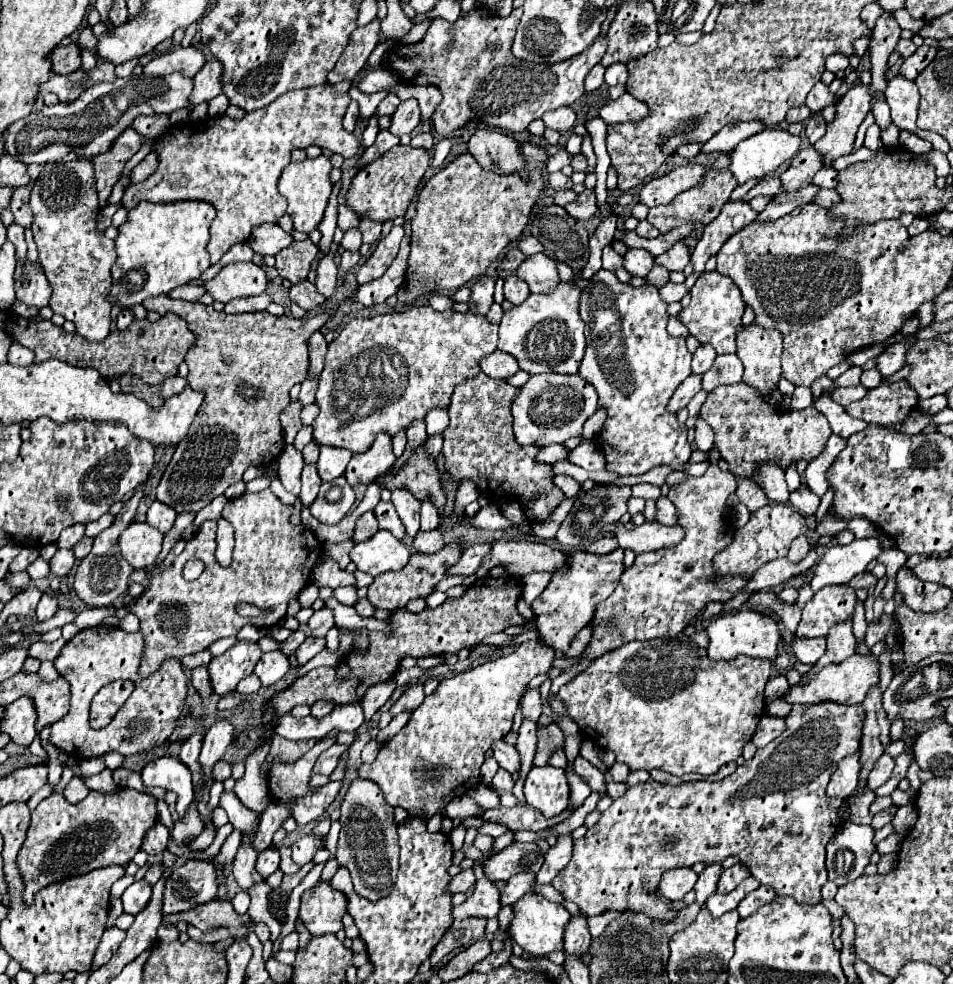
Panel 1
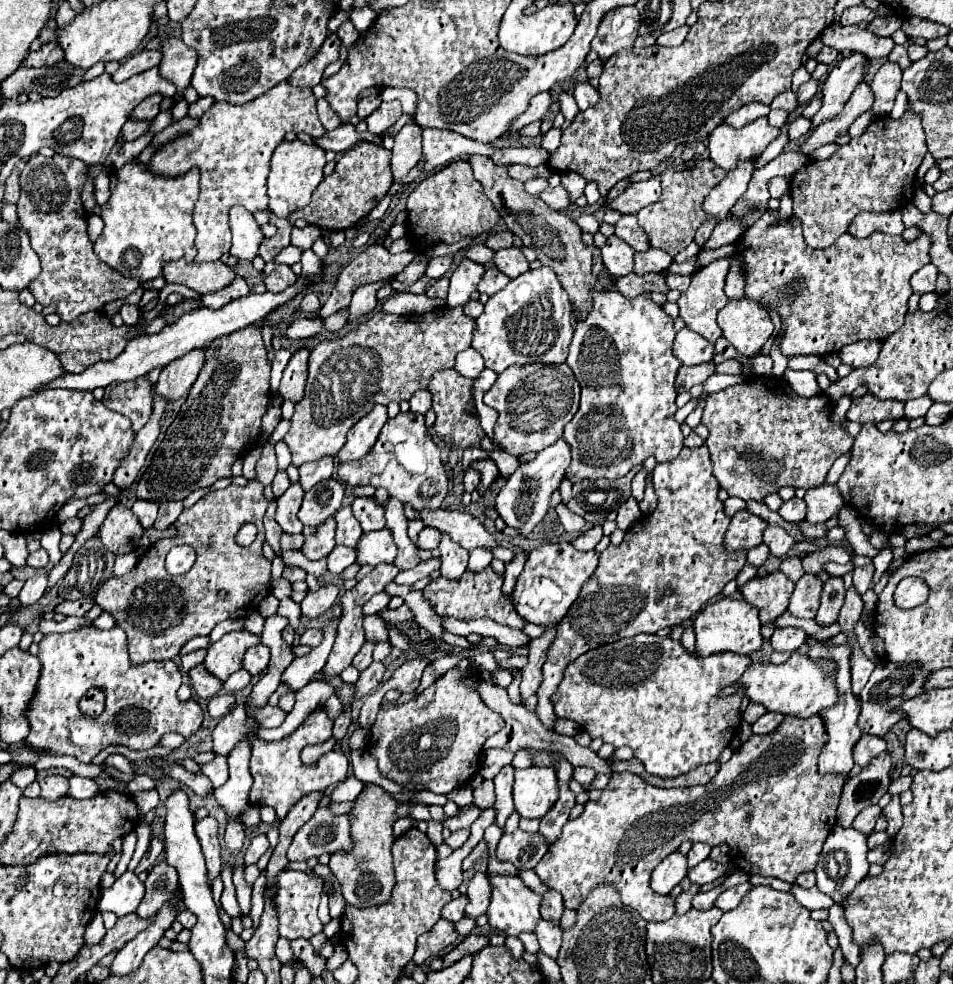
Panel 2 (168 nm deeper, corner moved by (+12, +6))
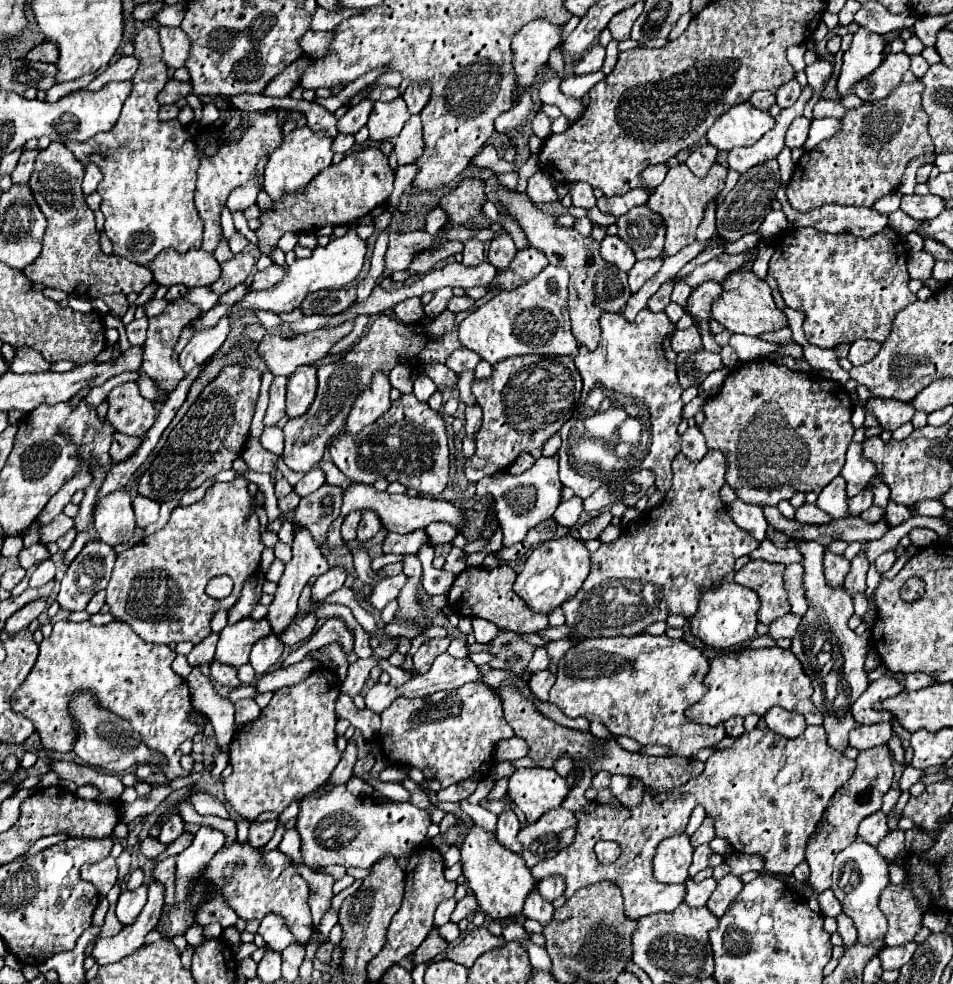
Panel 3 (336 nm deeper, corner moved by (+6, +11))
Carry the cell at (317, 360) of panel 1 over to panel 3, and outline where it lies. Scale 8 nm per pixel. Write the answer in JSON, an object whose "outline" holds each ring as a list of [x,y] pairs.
{"outline":[[[301,366],[287,378],[287,416],[295,418],[307,412],[315,398],[317,376],[315,366]]]}

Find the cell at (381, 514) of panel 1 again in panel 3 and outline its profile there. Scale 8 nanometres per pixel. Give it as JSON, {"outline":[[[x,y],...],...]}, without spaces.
{"outline":[[[365,510],[362,512],[361,522],[357,528],[357,538],[359,540],[369,540],[371,536],[375,536],[381,530],[381,520],[377,514],[372,510]]]}

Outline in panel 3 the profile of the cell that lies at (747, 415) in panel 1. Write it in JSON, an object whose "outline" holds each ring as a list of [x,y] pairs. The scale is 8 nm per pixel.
{"outline":[[[757,358],[757,360],[751,360],[751,362],[745,362],[739,366],[739,370],[733,370],[729,372],[727,380],[723,382],[721,390],[717,396],[709,398],[707,404],[705,404],[705,422],[701,424],[701,432],[705,434],[705,440],[707,440],[707,448],[717,448],[723,452],[725,456],[725,464],[727,464],[727,484],[735,490],[737,498],[741,498],[743,502],[751,502],[751,504],[757,504],[757,506],[777,506],[779,500],[789,500],[795,492],[821,492],[823,486],[827,486],[843,468],[843,462],[845,462],[845,450],[847,446],[851,444],[853,440],[853,434],[855,434],[855,428],[851,424],[851,412],[853,412],[853,402],[849,398],[849,392],[845,390],[843,384],[839,382],[833,382],[833,380],[827,380],[819,374],[805,374],[805,372],[793,372],[789,370],[785,364],[775,364],[775,362],[769,362],[767,358]]]}

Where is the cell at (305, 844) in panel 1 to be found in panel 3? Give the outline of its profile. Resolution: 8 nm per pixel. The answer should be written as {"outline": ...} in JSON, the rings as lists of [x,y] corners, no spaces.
{"outline":[[[337,786],[331,792],[313,792],[299,806],[295,828],[301,834],[301,858],[313,870],[327,864],[369,868],[385,854],[405,856],[425,840],[431,824],[427,812],[411,802],[387,802],[381,806],[371,796],[353,796],[345,786]]]}

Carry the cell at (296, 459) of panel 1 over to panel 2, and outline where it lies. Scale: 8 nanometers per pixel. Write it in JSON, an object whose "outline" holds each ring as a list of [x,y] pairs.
{"outline":[[[279,471],[279,473],[275,475],[275,479],[273,479],[273,485],[271,485],[273,495],[275,495],[275,497],[281,497],[281,495],[287,491],[287,487],[289,487],[289,477],[287,477],[285,471]]]}

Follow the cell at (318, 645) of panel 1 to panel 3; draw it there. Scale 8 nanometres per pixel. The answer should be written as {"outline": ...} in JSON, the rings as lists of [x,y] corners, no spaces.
{"outline":[[[327,618],[315,632],[313,636],[299,650],[293,651],[281,664],[289,666],[296,664],[305,658],[311,651],[318,651],[321,646],[331,644],[331,642],[341,642],[345,652],[353,650],[353,634],[347,630],[345,622],[339,618]]]}

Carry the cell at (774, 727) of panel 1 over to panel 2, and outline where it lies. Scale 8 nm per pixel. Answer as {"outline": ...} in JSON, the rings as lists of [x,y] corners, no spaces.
{"outline":[[[765,713],[761,719],[757,719],[753,723],[753,733],[755,735],[773,733],[781,723],[783,723],[783,715],[779,715],[779,713]]]}

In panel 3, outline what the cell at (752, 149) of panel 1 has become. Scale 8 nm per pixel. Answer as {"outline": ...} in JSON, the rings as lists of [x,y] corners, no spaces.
{"outline":[[[749,102],[737,104],[727,110],[707,132],[709,144],[717,150],[731,152],[737,146],[755,144],[765,132],[775,126],[775,120],[767,110],[753,108]]]}

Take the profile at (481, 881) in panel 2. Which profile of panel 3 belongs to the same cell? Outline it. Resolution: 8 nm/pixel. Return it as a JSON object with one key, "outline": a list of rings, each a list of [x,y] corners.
{"outline":[[[467,894],[463,900],[457,902],[457,908],[455,908],[455,912],[451,914],[451,920],[453,920],[453,922],[461,922],[463,918],[471,918],[477,910],[479,910],[477,900],[473,898],[473,894]]]}

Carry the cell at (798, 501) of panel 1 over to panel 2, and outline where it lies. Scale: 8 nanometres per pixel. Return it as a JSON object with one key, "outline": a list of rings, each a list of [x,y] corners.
{"outline":[[[793,497],[791,501],[785,501],[785,503],[783,503],[783,507],[779,509],[779,515],[781,515],[785,521],[789,521],[789,523],[799,523],[799,521],[803,521],[805,515],[807,515],[807,505],[805,505],[803,499]]]}

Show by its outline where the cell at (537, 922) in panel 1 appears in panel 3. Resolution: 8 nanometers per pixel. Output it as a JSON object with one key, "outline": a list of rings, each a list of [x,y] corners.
{"outline":[[[479,826],[469,828],[461,844],[461,864],[463,876],[469,882],[481,910],[493,920],[515,918],[523,914],[525,898],[537,888],[537,880],[531,876],[531,870],[525,866],[523,858],[505,846],[501,846],[495,836],[483,832]]]}

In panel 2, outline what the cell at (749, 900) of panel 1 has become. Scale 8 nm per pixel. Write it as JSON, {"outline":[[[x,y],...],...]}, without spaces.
{"outline":[[[743,883],[743,885],[735,885],[735,887],[725,889],[725,891],[717,897],[715,907],[719,907],[721,911],[731,911],[731,909],[735,909],[735,907],[741,903],[741,899],[745,897],[745,893],[747,893],[749,889],[751,889],[751,883]]]}

